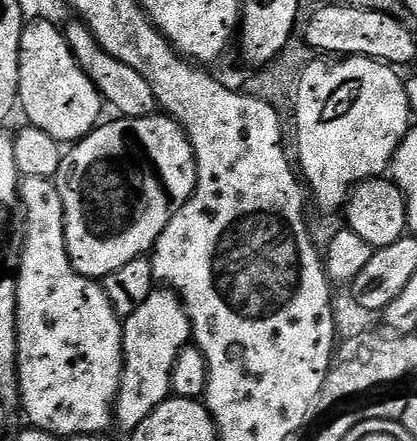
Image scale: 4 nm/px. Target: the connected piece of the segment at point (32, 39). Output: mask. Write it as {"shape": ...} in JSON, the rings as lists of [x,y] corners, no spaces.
{"shape":[[[44,19],[29,21],[22,32],[18,106],[21,111],[24,109],[31,125],[42,128],[61,144],[79,142],[101,121],[102,99],[96,85],[77,64],[65,31]]]}

